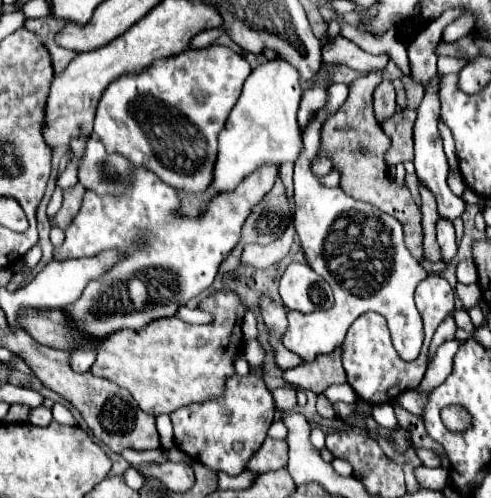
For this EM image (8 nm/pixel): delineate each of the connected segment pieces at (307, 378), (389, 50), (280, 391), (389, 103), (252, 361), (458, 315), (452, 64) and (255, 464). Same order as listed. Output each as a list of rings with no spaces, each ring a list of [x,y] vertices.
[[[337,349],[331,357],[317,357],[311,365],[297,365],[293,369],[287,369],[283,373],[283,379],[295,387],[319,395],[333,383],[345,383],[345,373],[339,357],[341,349]]]
[[[319,5],[317,7],[321,17],[331,23],[337,21],[340,25],[340,33],[344,37],[353,41],[361,49],[366,52],[374,52],[374,55],[386,53],[403,72],[405,76],[409,76],[410,67],[407,55],[407,49],[398,36],[395,29],[388,30],[380,37],[374,37],[371,34],[361,32],[357,27],[351,26],[344,22],[335,11]]]
[[[277,387],[271,391],[277,407],[295,407],[297,405],[297,389],[295,387]]]
[[[383,81],[373,93],[373,111],[379,123],[387,121],[395,113],[395,91],[391,81]]]
[[[253,339],[253,341],[247,345],[245,355],[247,355],[247,361],[249,361],[249,365],[251,365],[251,367],[261,369],[265,353],[263,353],[263,349],[261,349],[261,345],[259,345],[259,341],[257,341],[257,339]]]
[[[453,309],[451,315],[453,315],[457,327],[459,327],[459,329],[465,329],[467,333],[471,333],[471,339],[473,339],[473,331],[475,331],[475,327],[473,327],[473,323],[471,323],[467,311],[465,311],[465,309]]]
[[[439,57],[437,61],[437,71],[441,75],[449,75],[449,73],[459,73],[463,69],[463,65],[467,65],[467,61],[463,59],[453,59],[453,57]]]
[[[265,439],[259,451],[247,461],[247,471],[263,475],[267,471],[275,471],[287,465],[287,443],[277,439]]]

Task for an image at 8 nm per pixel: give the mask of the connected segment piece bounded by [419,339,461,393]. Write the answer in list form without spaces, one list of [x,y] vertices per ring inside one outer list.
[[[445,341],[437,351],[435,351],[435,357],[431,359],[427,371],[425,371],[425,377],[419,385],[419,391],[423,393],[431,393],[433,389],[437,389],[445,379],[447,375],[451,373],[451,361],[453,361],[453,355],[455,355],[455,349],[459,347],[461,341]]]

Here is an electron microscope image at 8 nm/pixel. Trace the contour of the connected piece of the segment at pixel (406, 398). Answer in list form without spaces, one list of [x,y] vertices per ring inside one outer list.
[[[409,389],[407,393],[401,393],[401,395],[395,399],[395,403],[403,405],[403,409],[407,409],[409,413],[421,417],[423,407],[425,407],[425,403],[427,403],[427,397],[429,397],[429,395],[419,395],[417,389],[413,389],[413,391]]]

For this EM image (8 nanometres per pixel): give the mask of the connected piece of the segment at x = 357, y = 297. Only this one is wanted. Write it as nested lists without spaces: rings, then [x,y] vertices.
[[[319,117],[319,121],[315,121],[315,125],[311,125],[311,129],[307,129],[307,133],[303,133],[305,149],[303,149],[301,157],[297,157],[295,175],[293,175],[295,207],[297,207],[295,229],[301,239],[301,247],[305,251],[307,263],[331,285],[333,295],[335,295],[335,305],[327,311],[313,311],[313,313],[289,311],[287,313],[289,325],[283,335],[283,345],[289,351],[293,351],[295,355],[299,355],[303,363],[311,363],[317,355],[333,353],[343,343],[347,329],[353,325],[353,321],[359,315],[363,315],[365,311],[375,311],[385,317],[387,327],[391,331],[393,347],[399,353],[399,357],[405,361],[413,361],[413,359],[417,359],[424,340],[423,321],[421,321],[421,315],[415,307],[413,293],[415,293],[415,287],[419,285],[419,281],[423,281],[427,277],[427,273],[423,271],[419,261],[413,259],[411,253],[407,251],[407,247],[403,243],[403,227],[399,225],[399,221],[395,221],[391,215],[375,209],[373,205],[369,205],[365,201],[347,197],[341,189],[323,187],[319,183],[319,179],[311,173],[309,163],[319,149],[319,129],[325,119],[327,117]]]

